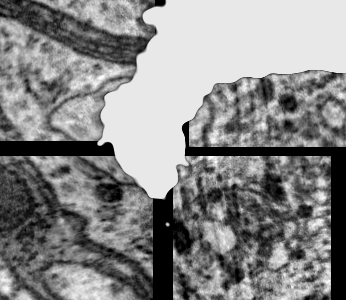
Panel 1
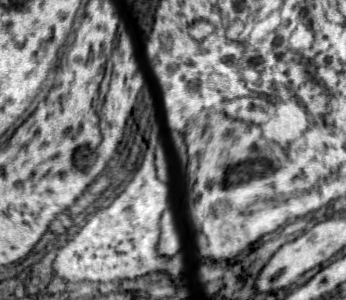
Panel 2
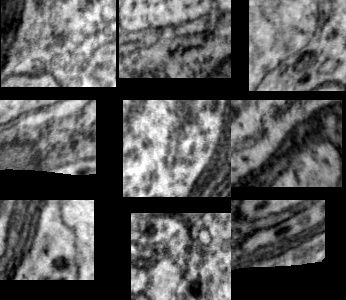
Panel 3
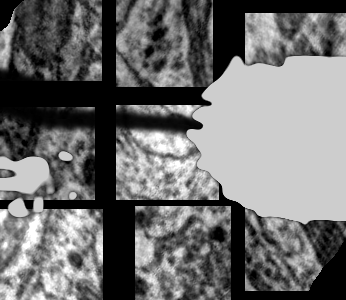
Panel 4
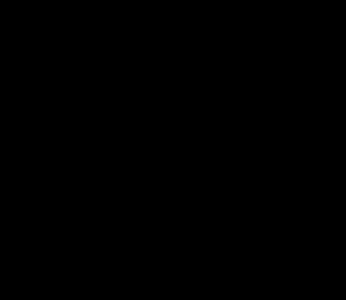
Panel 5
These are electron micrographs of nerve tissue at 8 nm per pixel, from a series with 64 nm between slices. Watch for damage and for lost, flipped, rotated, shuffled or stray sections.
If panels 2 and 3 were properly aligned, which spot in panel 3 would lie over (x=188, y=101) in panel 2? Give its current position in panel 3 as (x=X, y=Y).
(x=58, y=54)

